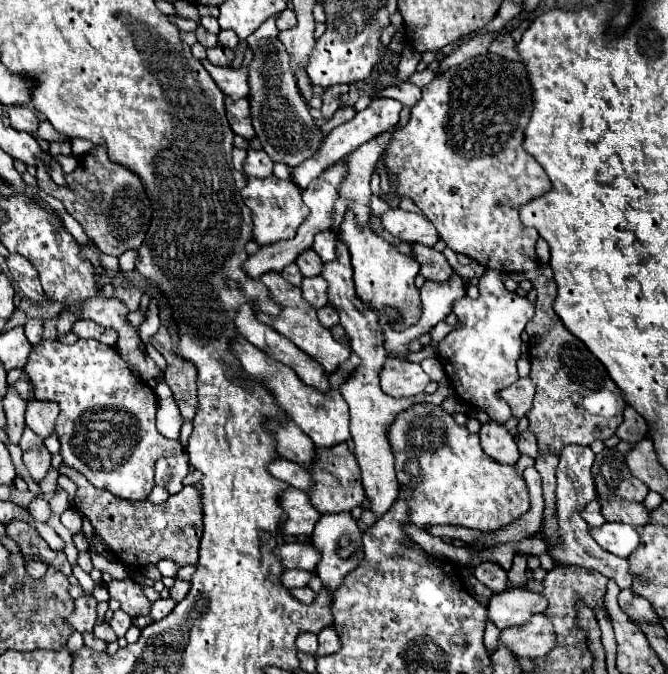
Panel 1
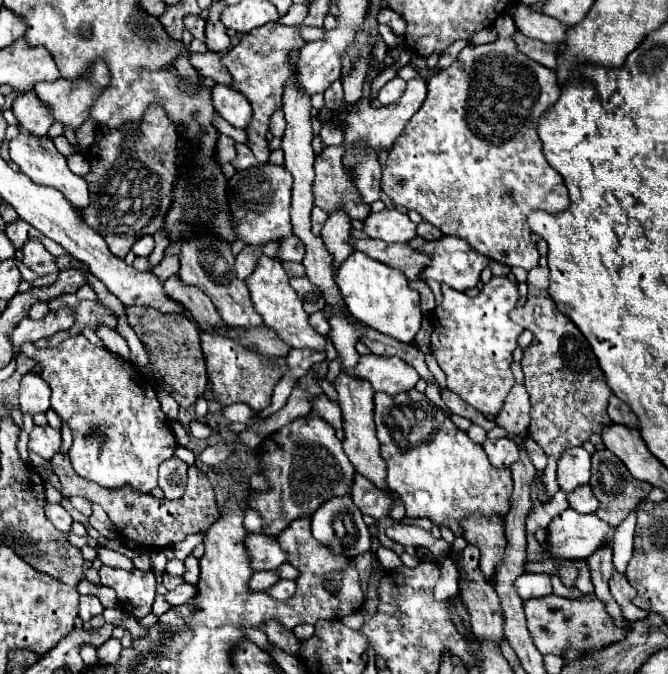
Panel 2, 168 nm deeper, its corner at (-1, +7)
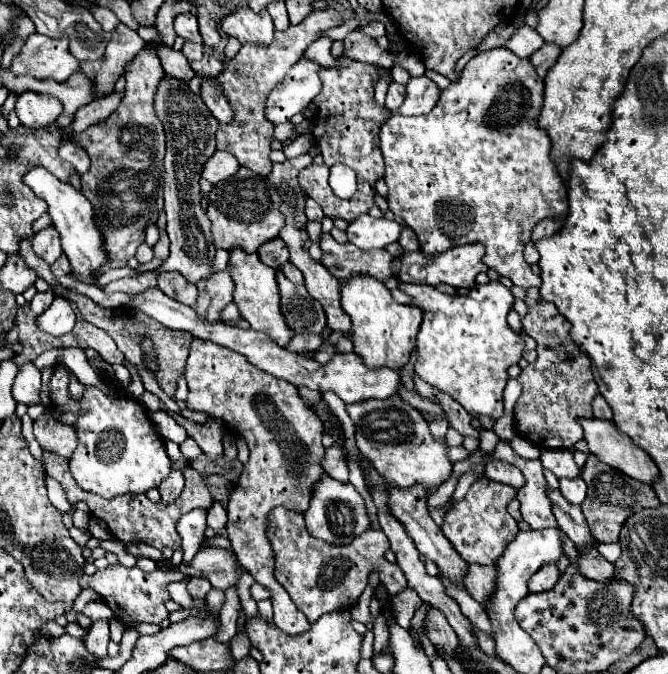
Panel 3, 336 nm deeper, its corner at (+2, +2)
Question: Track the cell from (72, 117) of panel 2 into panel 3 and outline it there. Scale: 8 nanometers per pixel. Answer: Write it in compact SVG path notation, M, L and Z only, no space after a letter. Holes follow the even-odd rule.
M119 24L113 30L113 40L107 46L105 58L99 62L85 62L81 64L81 72L85 70L87 76L93 76L99 90L105 94L113 92L117 78L123 74L123 68L131 58L145 46L145 40L125 24Z

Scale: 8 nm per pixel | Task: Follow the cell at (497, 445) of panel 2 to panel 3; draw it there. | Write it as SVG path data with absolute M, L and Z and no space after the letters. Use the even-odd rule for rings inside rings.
M491 460L485 464L485 476L489 480L495 480L495 482L501 482L501 484L509 484L509 486L515 486L517 490L525 484L525 478L521 474L519 468L507 464L507 462L501 462L501 460Z

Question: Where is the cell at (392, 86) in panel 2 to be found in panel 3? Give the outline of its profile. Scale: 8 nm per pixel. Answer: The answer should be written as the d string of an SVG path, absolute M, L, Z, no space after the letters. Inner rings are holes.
M391 82L389 86L389 92L387 92L387 100L385 100L385 106L391 110L391 112L397 112L399 106L403 104L403 98L405 98L407 90L403 84L397 84L397 82Z

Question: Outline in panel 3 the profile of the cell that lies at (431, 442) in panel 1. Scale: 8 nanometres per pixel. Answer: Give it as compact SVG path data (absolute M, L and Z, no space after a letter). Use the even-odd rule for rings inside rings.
M399 396L385 400L363 400L347 406L347 414L355 424L355 442L359 452L373 464L373 468L393 486L407 488L423 484L435 490L449 480L453 464L447 460L447 444L437 442L429 434L429 424L423 416Z

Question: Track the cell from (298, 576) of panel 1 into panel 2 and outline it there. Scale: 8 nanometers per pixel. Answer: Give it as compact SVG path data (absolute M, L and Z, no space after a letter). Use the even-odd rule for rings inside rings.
M256 571L250 579L250 589L254 591L268 591L272 585L280 581L278 571Z

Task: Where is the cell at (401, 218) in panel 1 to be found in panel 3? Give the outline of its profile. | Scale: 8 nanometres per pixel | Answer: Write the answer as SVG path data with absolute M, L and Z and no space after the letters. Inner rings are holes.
M361 214L359 218L355 218L355 222L349 222L345 232L351 244L355 244L361 250L371 250L371 248L385 248L387 244L397 242L401 226L395 220Z

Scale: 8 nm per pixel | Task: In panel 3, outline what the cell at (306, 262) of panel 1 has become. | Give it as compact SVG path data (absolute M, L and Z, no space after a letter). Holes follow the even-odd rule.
M275 238L271 242L265 242L259 246L259 260L275 270L279 270L285 262L289 262L289 250L281 238Z

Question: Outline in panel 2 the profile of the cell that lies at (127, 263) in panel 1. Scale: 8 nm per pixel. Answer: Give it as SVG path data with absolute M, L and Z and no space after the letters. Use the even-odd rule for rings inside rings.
M142 237L132 245L132 253L136 257L148 257L154 251L154 239L152 237Z

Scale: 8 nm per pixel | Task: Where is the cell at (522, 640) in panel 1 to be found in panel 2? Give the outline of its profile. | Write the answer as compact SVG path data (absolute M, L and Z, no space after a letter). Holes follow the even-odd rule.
M558 595L528 599L524 601L524 613L528 631L542 655L562 655L566 647L574 647L580 653L588 653L590 649L602 649L608 643L616 643L626 637L626 631L614 625L614 621L604 609L604 603L598 601L596 595L584 595L582 599L566 599Z

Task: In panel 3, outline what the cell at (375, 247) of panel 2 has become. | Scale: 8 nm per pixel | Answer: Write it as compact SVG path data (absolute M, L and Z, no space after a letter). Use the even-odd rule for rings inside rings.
M321 234L319 248L323 252L321 264L339 280L351 274L367 274L377 280L387 280L391 276L393 256L387 250L359 250L349 242L335 242L331 234Z

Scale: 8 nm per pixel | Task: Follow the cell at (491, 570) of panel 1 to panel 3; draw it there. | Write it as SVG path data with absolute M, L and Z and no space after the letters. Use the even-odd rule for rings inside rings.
M477 480L465 498L461 502L455 502L447 514L445 522L441 526L447 540L453 544L453 548L459 552L459 556L465 562L475 564L495 564L495 560L503 554L507 544L515 538L519 532L517 522L507 512L507 504L517 496L517 490L507 484L499 484L493 480Z

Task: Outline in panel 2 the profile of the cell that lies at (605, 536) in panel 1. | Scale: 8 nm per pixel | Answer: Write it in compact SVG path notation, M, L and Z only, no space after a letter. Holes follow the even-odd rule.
M566 509L564 513L556 515L552 519L552 523L548 525L548 541L546 541L546 557L572 557L572 559L586 559L590 553L602 549L602 545L612 545L614 541L614 533L616 527L606 525L606 521L602 521L596 515L582 515L574 509Z

